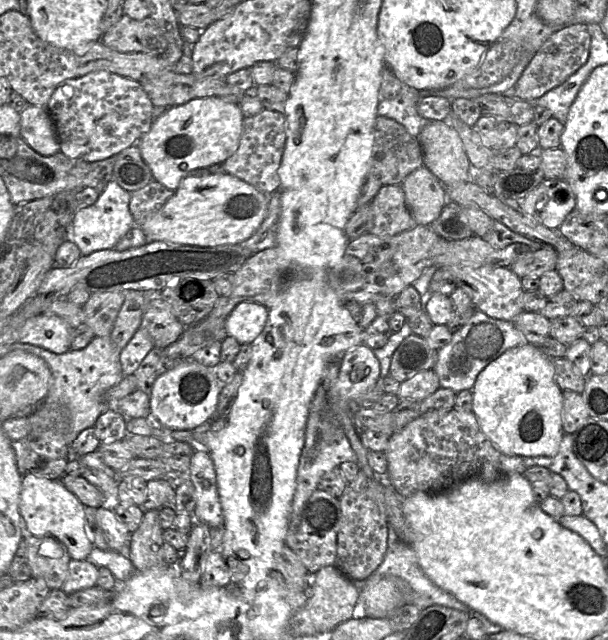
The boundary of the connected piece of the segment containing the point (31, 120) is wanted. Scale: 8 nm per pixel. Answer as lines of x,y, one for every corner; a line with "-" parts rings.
29,104
20,113
20,136
41,155
51,156
60,152
54,121
48,109

